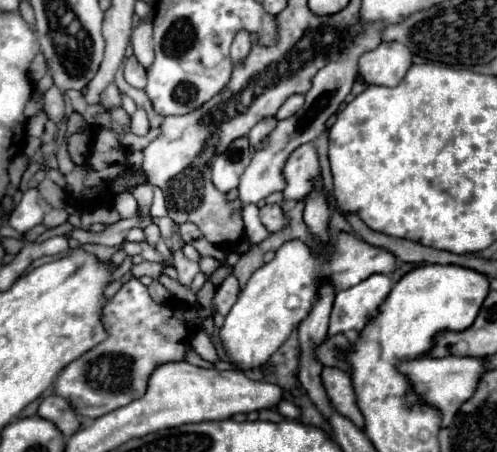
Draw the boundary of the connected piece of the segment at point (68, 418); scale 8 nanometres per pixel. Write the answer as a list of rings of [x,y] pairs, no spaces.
[[[56,394],[40,402],[38,416],[44,420],[50,420],[64,436],[72,436],[80,426],[80,420],[76,418],[76,412],[70,408],[70,404]]]

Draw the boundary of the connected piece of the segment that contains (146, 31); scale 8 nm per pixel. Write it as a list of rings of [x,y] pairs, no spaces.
[[[152,14],[134,28],[132,32],[132,48],[134,56],[144,68],[150,68],[150,62],[154,60],[154,42],[152,42]]]

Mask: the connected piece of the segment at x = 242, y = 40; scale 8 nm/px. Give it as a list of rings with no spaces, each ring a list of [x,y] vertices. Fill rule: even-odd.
[[[238,32],[236,38],[234,38],[234,42],[232,42],[232,52],[230,52],[234,66],[240,66],[248,58],[250,48],[252,48],[250,34],[248,32]]]

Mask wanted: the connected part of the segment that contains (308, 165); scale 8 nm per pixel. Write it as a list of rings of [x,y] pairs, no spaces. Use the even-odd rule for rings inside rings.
[[[302,144],[296,148],[284,164],[286,188],[282,190],[284,200],[302,200],[312,190],[312,180],[320,174],[318,154],[312,144]]]

